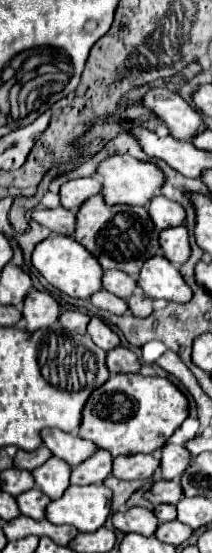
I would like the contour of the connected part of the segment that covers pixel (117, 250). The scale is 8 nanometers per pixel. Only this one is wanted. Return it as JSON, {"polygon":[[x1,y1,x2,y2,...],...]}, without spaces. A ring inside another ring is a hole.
{"polygon":[[93,195,77,211,77,231,75,239,87,247,103,269,119,269,127,275,139,277,143,263,155,255,163,255,159,245,159,231,153,225,147,207,133,205,107,205,103,195]]}

